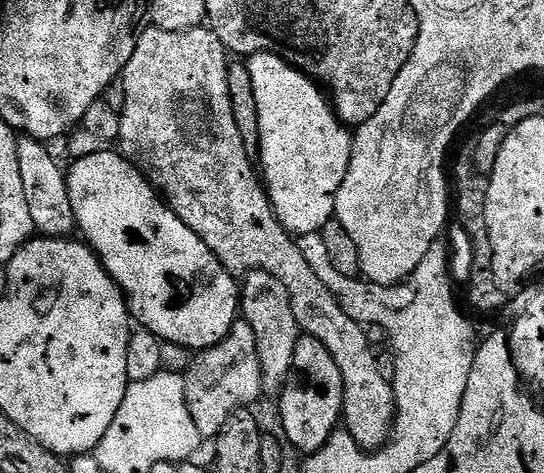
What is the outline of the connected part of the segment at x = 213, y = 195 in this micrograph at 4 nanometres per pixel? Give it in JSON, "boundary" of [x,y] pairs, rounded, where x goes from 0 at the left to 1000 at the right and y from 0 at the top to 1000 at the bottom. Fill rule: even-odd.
{"boundary":[[[283,53],[272,55],[272,59],[272,66],[270,59],[257,63],[256,85],[244,104],[244,121],[237,121],[222,161],[222,173],[230,180],[230,230],[222,239],[222,281],[215,296],[217,317],[278,385],[278,393],[296,408],[314,446],[325,450],[325,459],[333,459],[333,467],[340,467],[340,476],[347,476],[347,484],[355,484],[355,493],[362,493],[362,501],[369,501],[369,510],[377,510],[377,518],[384,518],[384,526],[395,537],[399,552],[406,552],[406,560],[415,573],[439,586],[452,584],[458,573],[502,577],[502,586],[509,586],[509,594],[517,594],[517,603],[524,603],[524,611],[531,611],[531,636],[539,645],[539,670],[546,670],[551,702],[590,721],[590,729],[597,729],[597,738],[605,738],[612,763],[619,763],[619,780],[627,780],[627,805],[631,808],[629,901],[649,924],[649,932],[656,932],[656,941],[671,953],[693,953],[699,945],[711,943],[711,930],[717,928],[719,911],[726,905],[724,816],[715,805],[708,805],[708,797],[700,797],[700,780],[693,780],[697,751],[682,736],[682,717],[675,710],[678,706],[676,693],[665,683],[649,679],[649,670],[642,670],[642,662],[634,662],[634,653],[627,653],[623,632],[597,603],[597,594],[590,594],[590,586],[583,586],[583,577],[575,577],[568,552],[561,552],[561,535],[550,524],[548,512],[509,467],[506,444],[498,440],[498,423],[491,419],[485,389],[472,368],[471,347],[450,323],[443,281],[436,281],[436,256],[428,256],[428,214],[421,214],[421,171],[417,169],[421,131],[417,101],[406,95],[403,80],[388,68],[386,55],[381,53],[349,57],[344,66],[313,66]]]}

